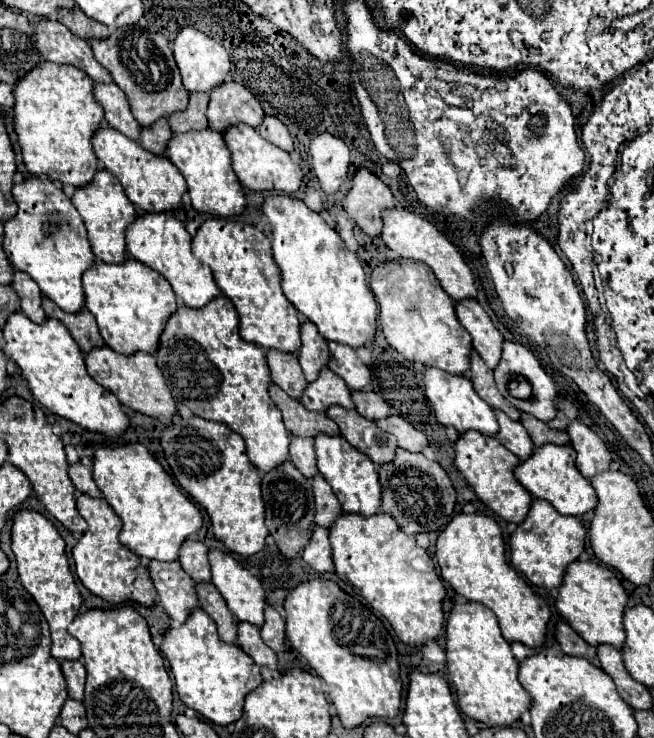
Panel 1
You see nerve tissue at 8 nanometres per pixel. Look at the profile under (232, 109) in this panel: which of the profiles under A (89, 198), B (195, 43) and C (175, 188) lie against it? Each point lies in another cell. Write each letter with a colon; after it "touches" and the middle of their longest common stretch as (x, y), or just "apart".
A: apart
B: touches (218, 85)
C: apart

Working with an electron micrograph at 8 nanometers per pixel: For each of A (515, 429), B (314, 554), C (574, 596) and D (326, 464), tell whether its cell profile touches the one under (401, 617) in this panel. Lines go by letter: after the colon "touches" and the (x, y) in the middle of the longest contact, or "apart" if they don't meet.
A: apart
B: touches (331, 550)
C: apart
D: touches (360, 513)

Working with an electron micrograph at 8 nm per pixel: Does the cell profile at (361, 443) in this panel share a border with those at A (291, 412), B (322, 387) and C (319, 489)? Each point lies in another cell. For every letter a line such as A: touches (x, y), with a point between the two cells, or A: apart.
A: touches (333, 421)
B: touches (340, 406)
C: apart

